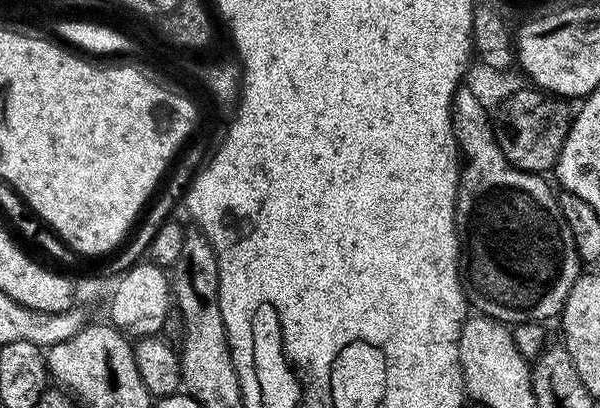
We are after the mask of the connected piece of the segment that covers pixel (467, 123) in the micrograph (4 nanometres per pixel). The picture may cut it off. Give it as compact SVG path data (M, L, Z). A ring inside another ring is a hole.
M466 86L458 88L453 96L451 126L453 127L453 137L457 139L458 149L463 157L463 167L460 169L457 182L457 239L459 241L461 286L465 290L466 301L472 307L474 304L477 307L474 309L480 315L489 316L493 320L499 320L501 323L510 326L526 324L532 320L549 322L552 316L554 319L560 313L562 306L567 302L567 294L571 294L571 286L575 286L578 276L582 275L583 272L583 261L575 250L575 238L571 238L571 229L567 227L567 222L563 222L563 210L559 210L558 193L549 189L549 184L545 181L548 179L544 175L535 172L524 172L516 168L511 162L507 162L503 150L499 150L497 145L497 136L493 133L490 109L485 108Z

